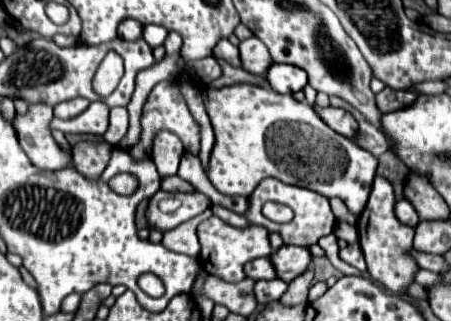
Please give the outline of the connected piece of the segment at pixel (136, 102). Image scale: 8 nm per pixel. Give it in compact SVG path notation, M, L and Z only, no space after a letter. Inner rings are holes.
M170 32L164 42L164 50L166 50L164 60L160 60L156 66L150 66L148 70L142 70L142 76L136 76L136 90L128 104L130 128L128 128L128 134L120 142L122 150L128 150L140 138L140 114L142 114L142 106L144 106L150 90L162 80L176 80L178 74L182 72L180 46L182 46L180 34Z

